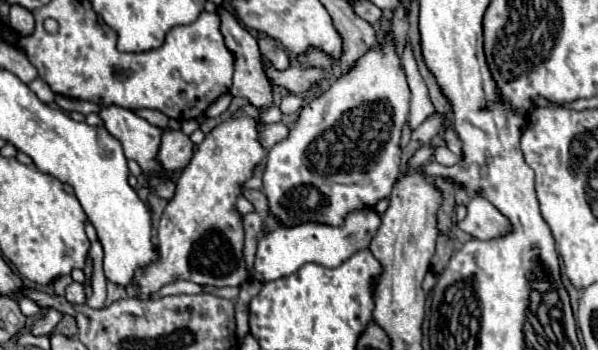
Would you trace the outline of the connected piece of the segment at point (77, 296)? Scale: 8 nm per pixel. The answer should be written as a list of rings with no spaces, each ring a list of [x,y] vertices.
[[[72,283],[68,285],[66,289],[66,295],[64,295],[70,303],[86,303],[86,291],[84,291],[84,285],[82,283]]]

